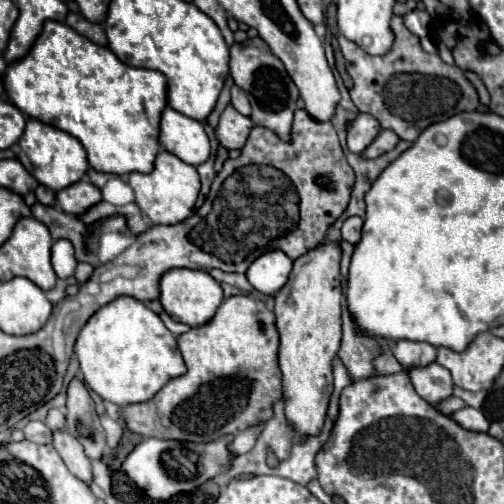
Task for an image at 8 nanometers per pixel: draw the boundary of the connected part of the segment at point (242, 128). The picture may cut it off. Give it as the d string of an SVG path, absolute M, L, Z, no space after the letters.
M228 104L226 110L220 114L220 122L216 128L220 146L224 146L228 150L240 150L248 138L250 128L252 128L250 118L242 116L240 112L236 112L236 108L232 108Z

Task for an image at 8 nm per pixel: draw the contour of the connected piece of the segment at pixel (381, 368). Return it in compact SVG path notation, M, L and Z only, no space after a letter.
M378 340L378 344L382 346L382 354L376 358L376 372L378 374L396 374L396 372L402 372L400 364L396 364L396 358L392 356L386 340Z

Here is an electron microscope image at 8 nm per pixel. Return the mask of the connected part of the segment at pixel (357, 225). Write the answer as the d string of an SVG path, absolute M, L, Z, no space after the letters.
M350 216L342 226L342 240L348 240L350 244L358 244L362 224L364 224L364 220L360 216Z

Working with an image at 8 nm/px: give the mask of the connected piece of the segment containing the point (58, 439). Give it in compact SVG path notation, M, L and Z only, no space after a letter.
M56 430L54 432L54 442L52 446L56 448L56 452L62 456L64 464L68 466L68 470L78 476L84 482L92 480L92 470L90 470L90 458L84 454L84 448L80 448L80 442L70 436L64 430Z

